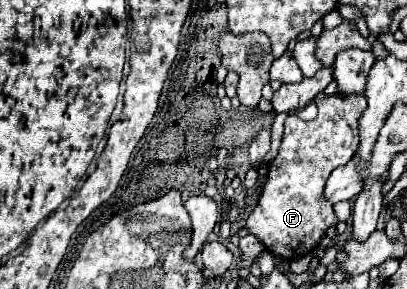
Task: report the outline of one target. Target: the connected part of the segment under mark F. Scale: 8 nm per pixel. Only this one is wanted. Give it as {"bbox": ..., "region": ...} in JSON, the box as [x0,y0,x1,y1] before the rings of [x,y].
{"bbox":[247,95,367,261],"region":[[[341,95],[315,97],[319,109],[313,121],[297,119],[289,115],[277,157],[269,163],[267,183],[259,197],[259,203],[247,217],[249,233],[253,233],[275,257],[291,261],[313,251],[325,229],[335,227],[339,221],[331,205],[323,199],[323,187],[329,173],[351,161],[359,147],[359,117],[363,115],[367,101],[363,95],[343,99]]]}

